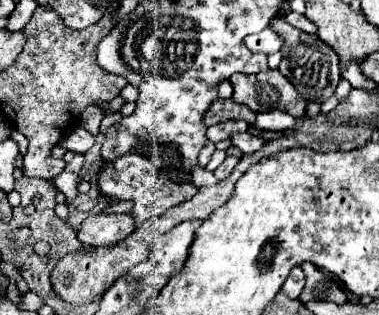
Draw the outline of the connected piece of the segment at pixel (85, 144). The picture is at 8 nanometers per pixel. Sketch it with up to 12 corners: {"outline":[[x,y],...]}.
{"outline":[[79,126],[68,131],[58,146],[86,152],[94,136]]}

